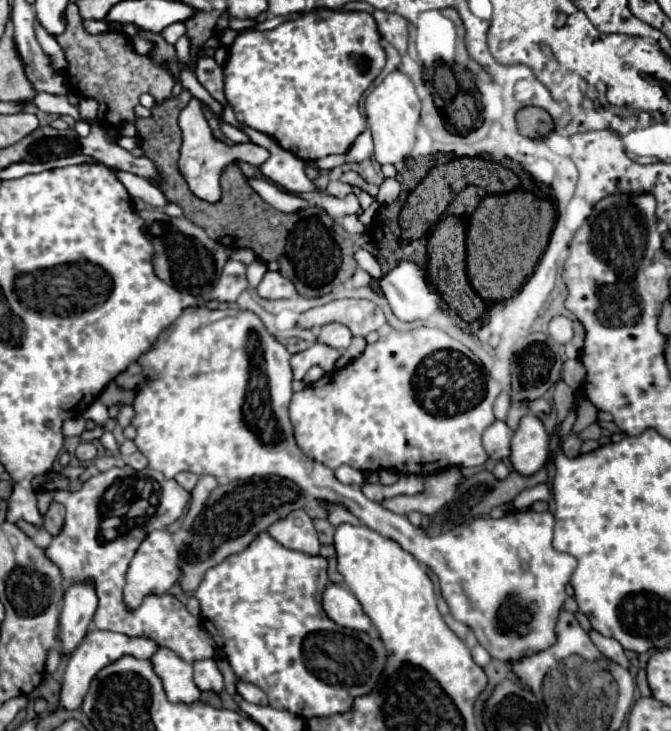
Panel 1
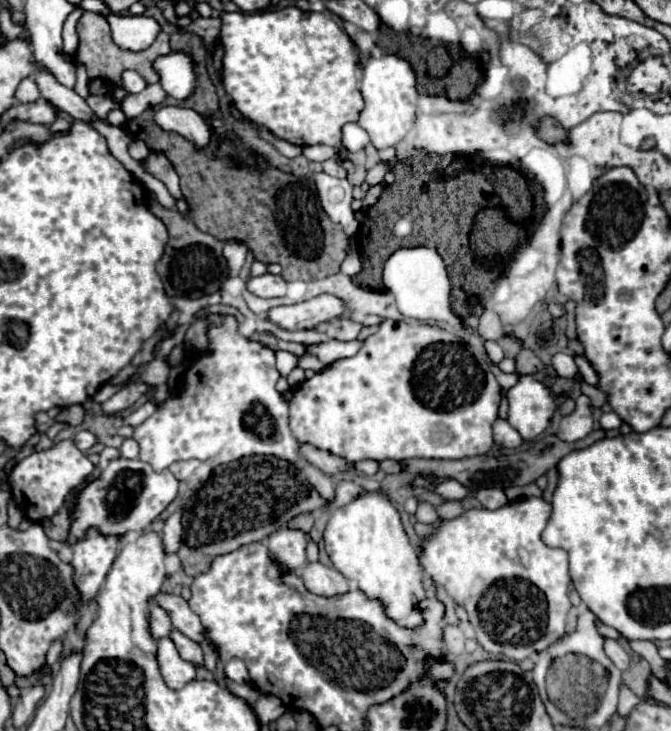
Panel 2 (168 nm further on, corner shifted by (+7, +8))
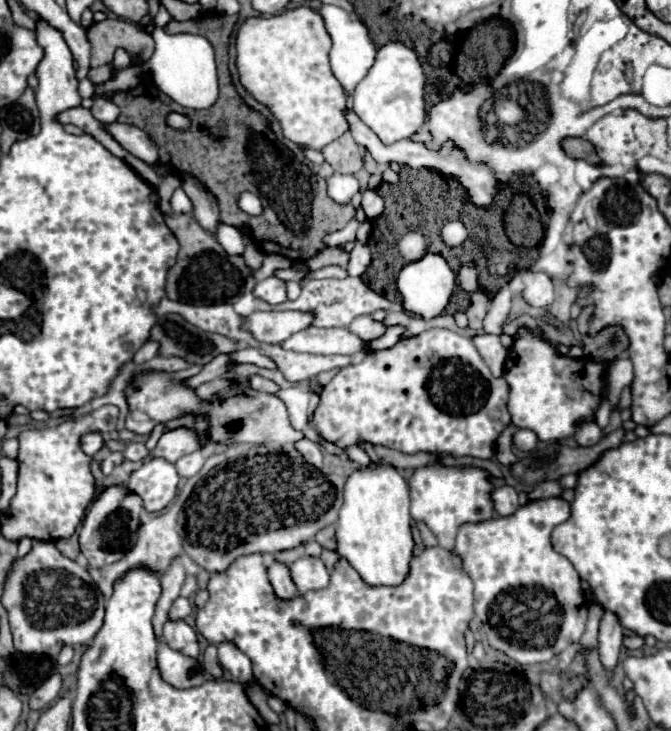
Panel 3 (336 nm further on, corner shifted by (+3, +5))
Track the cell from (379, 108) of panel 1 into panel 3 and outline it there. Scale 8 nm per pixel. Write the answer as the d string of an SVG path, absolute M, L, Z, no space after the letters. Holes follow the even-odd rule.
M391 42L377 50L375 64L369 68L365 80L355 88L353 112L365 122L383 144L409 138L425 122L425 74L421 70L417 54L405 44Z

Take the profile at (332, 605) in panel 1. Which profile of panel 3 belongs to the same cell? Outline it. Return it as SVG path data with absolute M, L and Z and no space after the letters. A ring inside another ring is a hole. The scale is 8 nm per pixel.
M299 558L291 566L291 578L301 594L309 590L323 590L329 586L329 570L321 562L321 558Z

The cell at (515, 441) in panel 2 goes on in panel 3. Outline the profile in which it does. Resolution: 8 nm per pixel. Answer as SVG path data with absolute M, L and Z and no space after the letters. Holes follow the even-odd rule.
M517 430L515 432L515 436L513 436L513 444L519 448L519 450L525 450L525 452L529 452L529 450L533 450L535 446L537 446L537 436L535 436L535 432L531 432L531 430Z

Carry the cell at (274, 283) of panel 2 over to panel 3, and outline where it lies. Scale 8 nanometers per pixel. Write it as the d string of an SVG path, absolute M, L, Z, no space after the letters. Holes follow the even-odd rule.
M269 276L261 282L255 284L253 288L253 294L269 304L281 304L287 300L287 292L285 292L285 282L275 278L275 276Z

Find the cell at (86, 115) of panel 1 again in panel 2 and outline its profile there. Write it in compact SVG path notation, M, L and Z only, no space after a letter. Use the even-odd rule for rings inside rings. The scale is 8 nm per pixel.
M75 63L75 69L77 69L77 85L75 85L75 91L85 99L85 97L89 97L89 77L85 73L85 65Z

